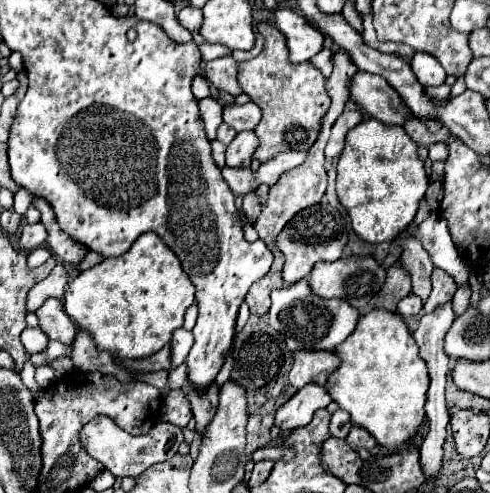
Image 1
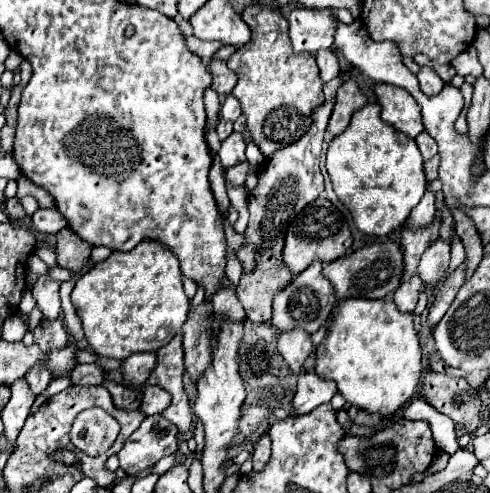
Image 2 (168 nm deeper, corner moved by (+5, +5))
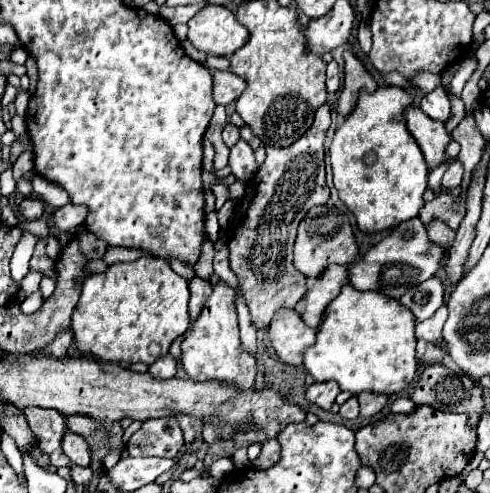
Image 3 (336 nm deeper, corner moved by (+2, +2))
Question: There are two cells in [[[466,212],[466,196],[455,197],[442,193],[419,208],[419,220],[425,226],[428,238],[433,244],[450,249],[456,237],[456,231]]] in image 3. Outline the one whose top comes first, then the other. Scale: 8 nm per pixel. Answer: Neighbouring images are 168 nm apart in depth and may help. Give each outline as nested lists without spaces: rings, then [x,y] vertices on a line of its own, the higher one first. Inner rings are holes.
[[[442,193],[431,201],[426,201],[419,208],[419,220],[424,226],[433,219],[439,219],[440,222],[447,223],[453,231],[457,231],[466,212],[466,196],[455,197],[453,195]]]
[[[433,219],[430,223],[427,223],[425,230],[433,244],[441,245],[447,250],[453,246],[456,232],[451,227],[448,227],[447,223],[440,222],[439,219]]]

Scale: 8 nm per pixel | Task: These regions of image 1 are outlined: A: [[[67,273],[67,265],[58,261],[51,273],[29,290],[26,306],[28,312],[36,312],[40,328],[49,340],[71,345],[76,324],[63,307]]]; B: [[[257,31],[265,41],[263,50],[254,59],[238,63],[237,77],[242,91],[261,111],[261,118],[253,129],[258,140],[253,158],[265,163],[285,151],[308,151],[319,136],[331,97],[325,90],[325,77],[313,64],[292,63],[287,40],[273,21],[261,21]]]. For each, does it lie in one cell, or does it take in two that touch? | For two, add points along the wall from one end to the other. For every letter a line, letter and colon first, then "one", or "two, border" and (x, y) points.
A: two, border (62, 299), (56, 296), (49, 296), (36, 311)
B: one

